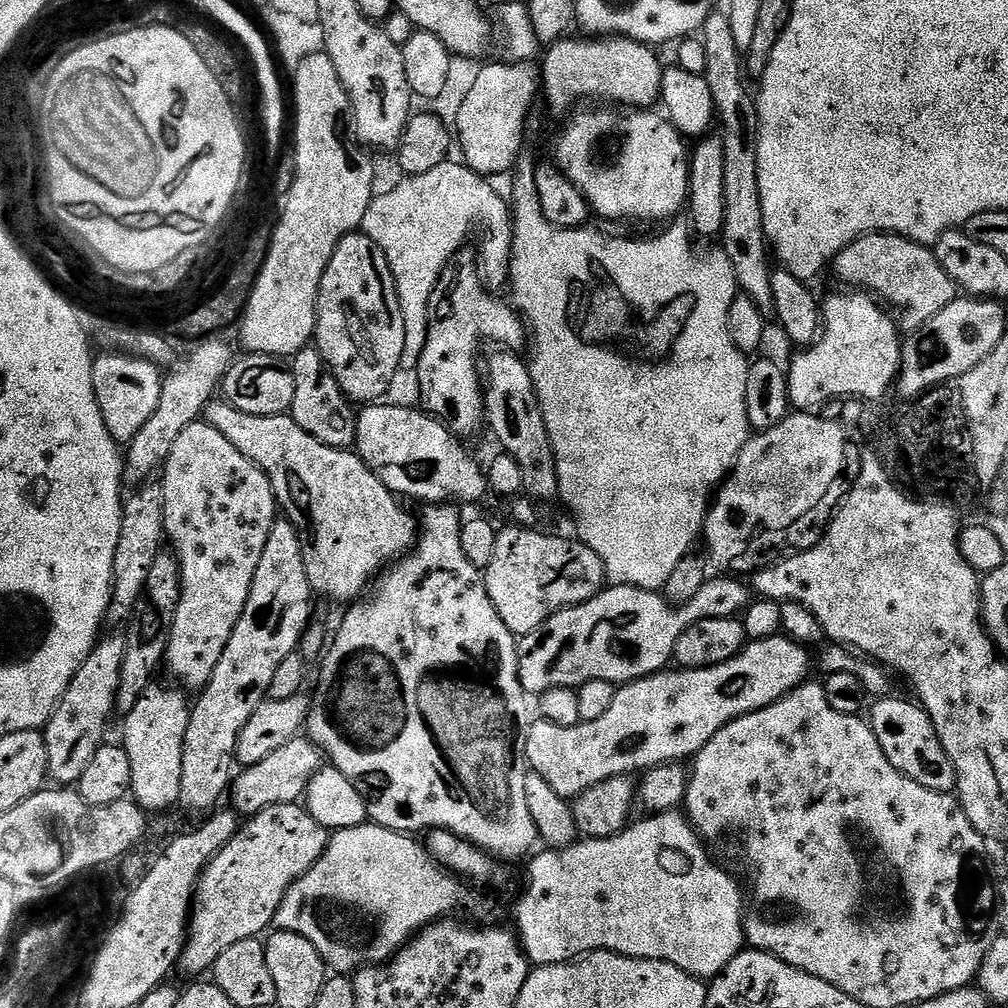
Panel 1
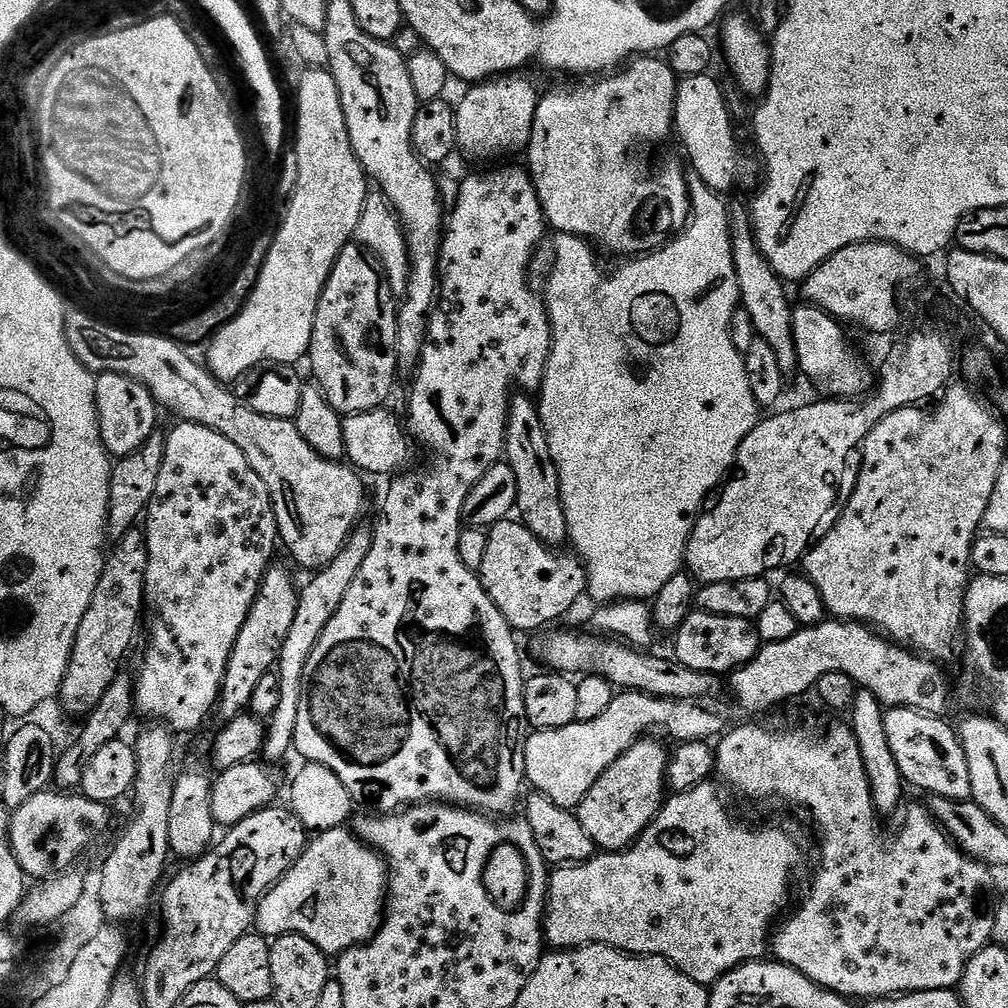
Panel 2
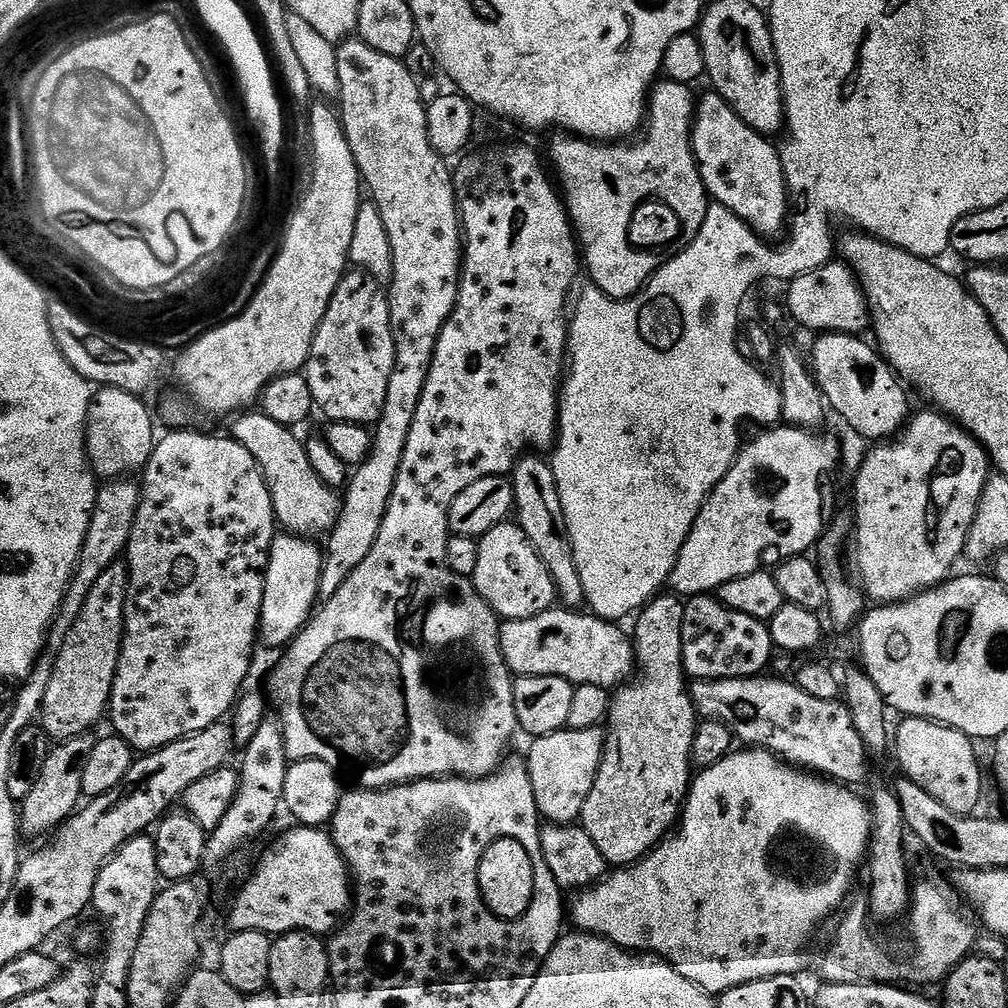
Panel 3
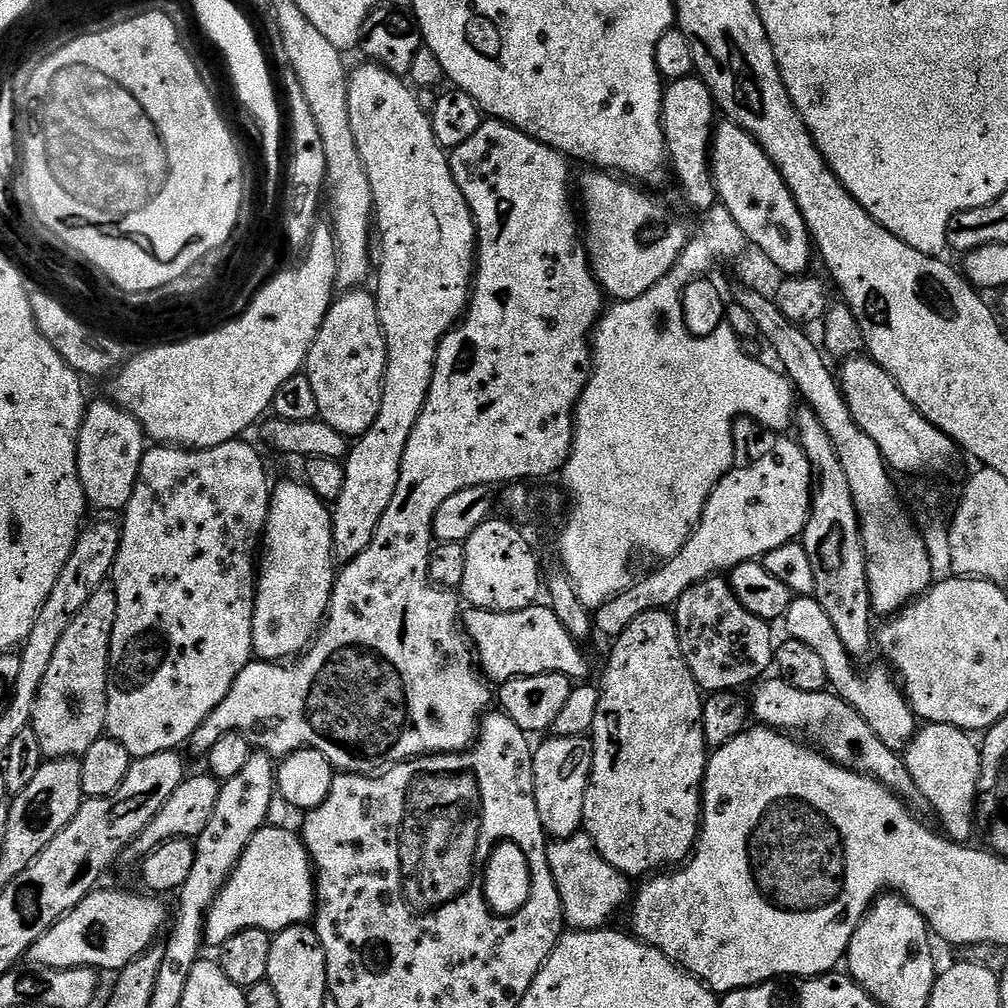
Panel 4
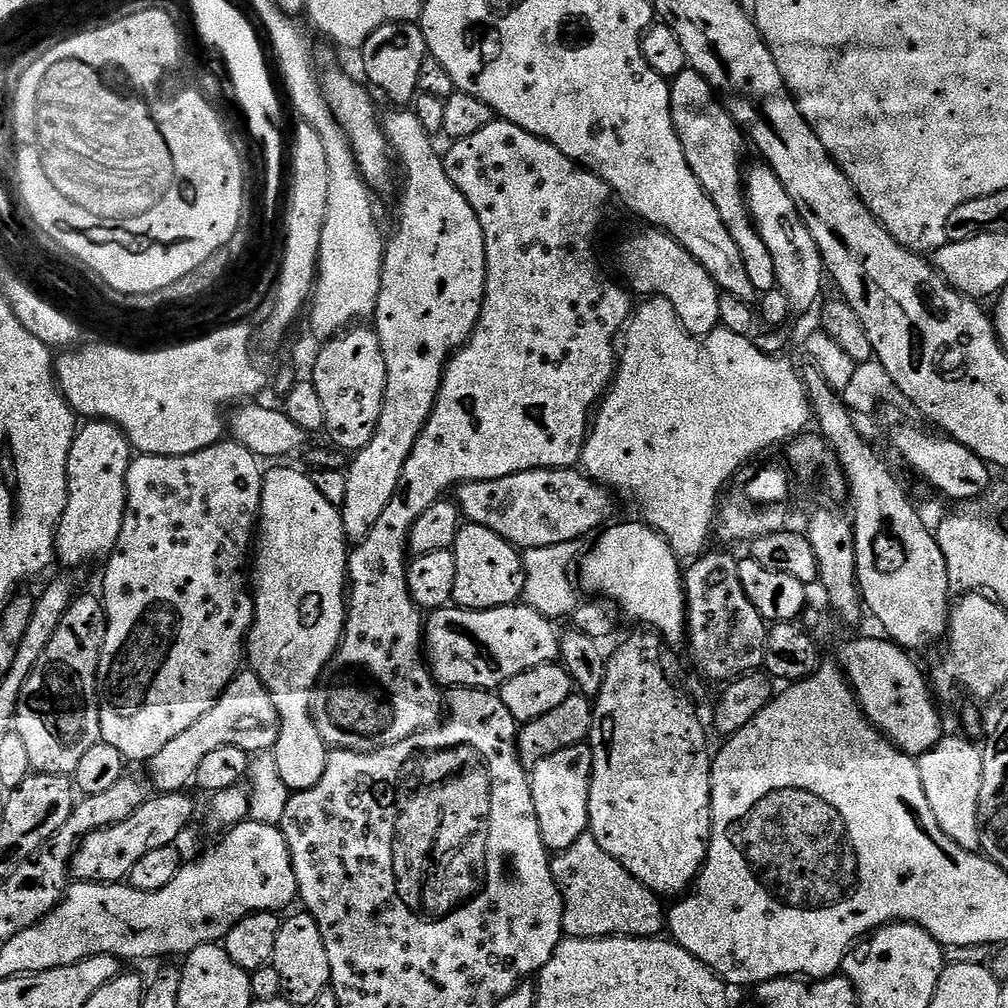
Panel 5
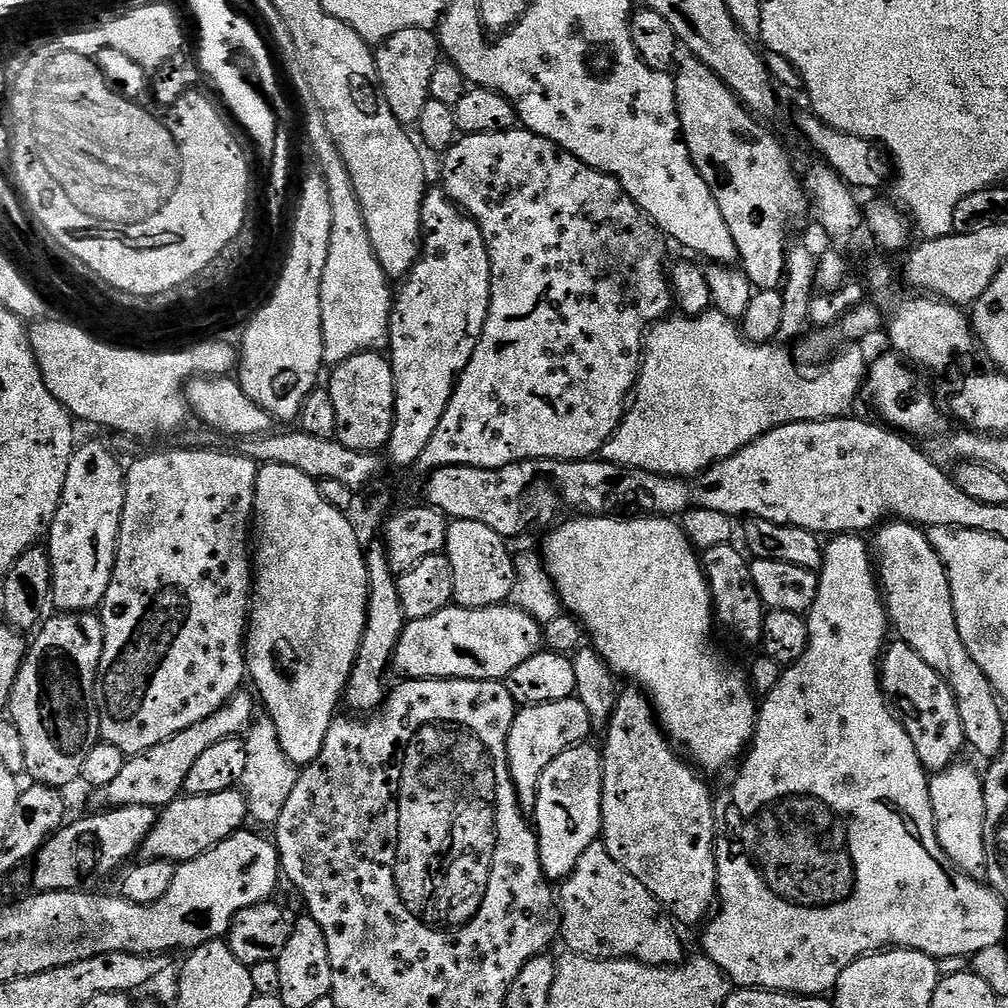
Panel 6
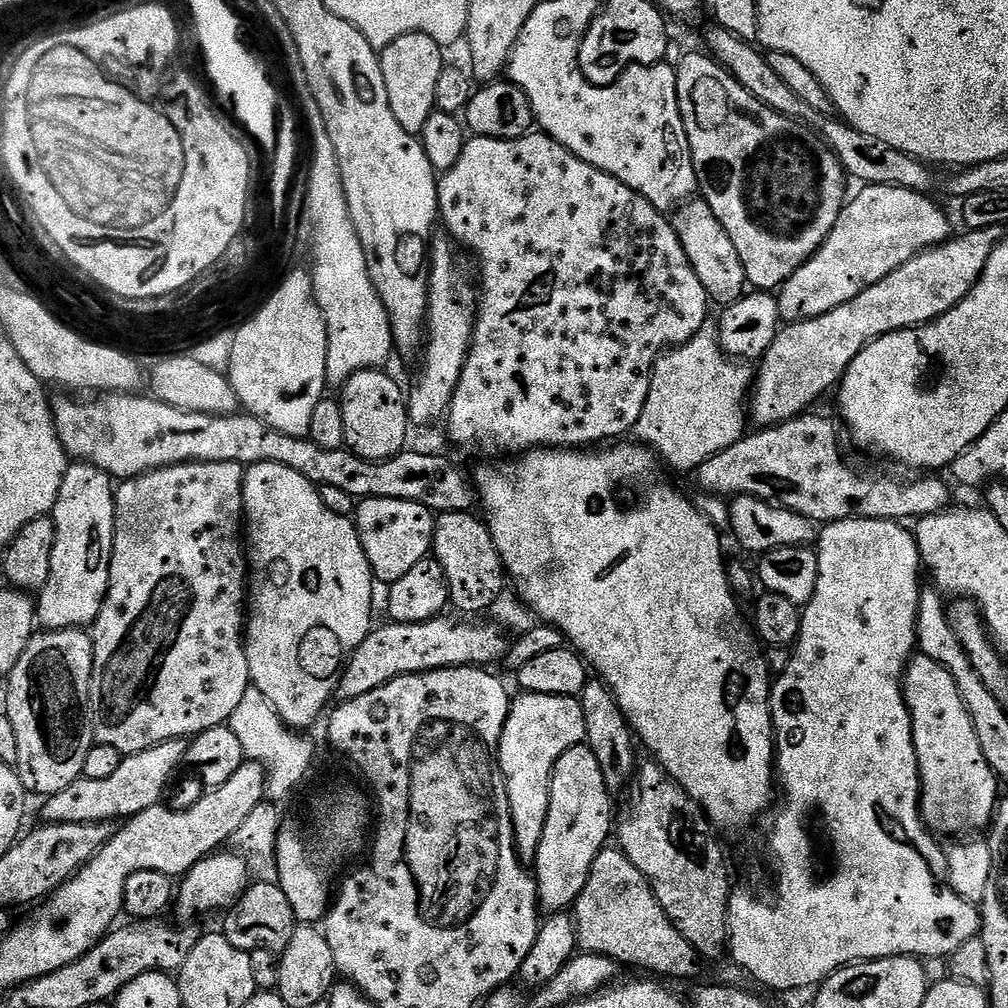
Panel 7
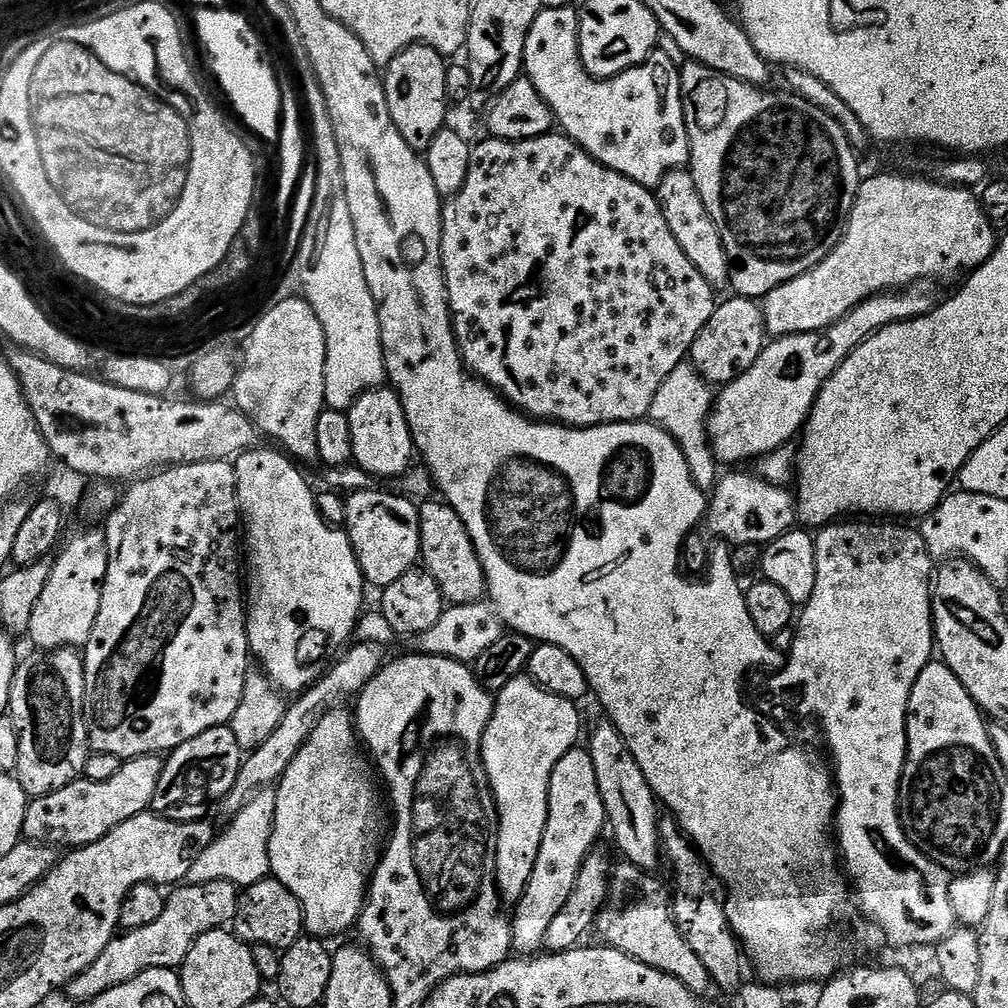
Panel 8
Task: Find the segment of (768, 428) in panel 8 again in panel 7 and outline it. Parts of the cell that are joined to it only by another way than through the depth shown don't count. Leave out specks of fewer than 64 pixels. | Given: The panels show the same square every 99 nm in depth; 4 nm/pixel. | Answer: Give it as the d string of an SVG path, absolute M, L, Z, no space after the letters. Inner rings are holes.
M998 228L968 230L963 234L910 258L898 270L862 290L858 298L850 298L850 302L813 320L785 323L759 361L760 373L757 376L755 373L750 388L751 423L753 420L760 428L771 428L773 424L784 424L795 416L805 415L819 396L839 385L850 362L858 358L867 344L903 328L928 324L958 306L980 281L990 254L1002 239Z

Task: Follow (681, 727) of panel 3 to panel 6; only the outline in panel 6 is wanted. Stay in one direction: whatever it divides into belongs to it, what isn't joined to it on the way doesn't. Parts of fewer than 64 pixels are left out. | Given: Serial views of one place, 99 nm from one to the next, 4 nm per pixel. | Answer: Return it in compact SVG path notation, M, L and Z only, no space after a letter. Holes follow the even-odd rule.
M621 691L617 695L614 714L603 733L602 843L610 858L614 858L622 870L634 874L634 878L638 878L638 882L642 882L642 886L646 886L646 890L650 890L650 894L654 894L654 898L668 909L677 925L700 926L709 919L718 904L714 792L712 796L707 782L703 780L705 777L668 739L656 719L652 701L643 691L635 691Z

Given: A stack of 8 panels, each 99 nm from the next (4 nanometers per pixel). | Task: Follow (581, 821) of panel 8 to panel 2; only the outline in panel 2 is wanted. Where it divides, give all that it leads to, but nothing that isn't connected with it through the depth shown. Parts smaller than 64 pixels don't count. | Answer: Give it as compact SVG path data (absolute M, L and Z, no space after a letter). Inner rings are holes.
M621 691L613 695L610 710L593 720L577 720L561 728L541 728L533 731L524 742L524 774L539 795L558 802L558 806L575 810L582 798L602 778L606 770L618 760L635 741L647 737L655 728L673 736L673 741L708 740L725 731L726 725L695 700L663 700L644 692Z

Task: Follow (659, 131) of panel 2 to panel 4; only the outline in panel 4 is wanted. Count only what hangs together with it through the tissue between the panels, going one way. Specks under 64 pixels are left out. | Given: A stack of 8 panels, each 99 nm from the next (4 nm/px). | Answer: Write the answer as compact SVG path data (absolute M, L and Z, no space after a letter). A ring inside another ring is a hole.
M695 75L687 76L681 80L671 81L664 90L664 141L668 143L668 158L670 168L676 171L676 180L684 191L684 196L696 208L707 210L717 203L716 181L712 179L712 166L710 153L712 151L712 138L714 125L718 120L718 109L712 99L712 91L705 86L703 80ZM608 170L585 172L588 173L580 180L580 196L584 199L582 220L583 223L584 220L588 223L586 247L592 275L613 301L633 300L646 294L646 290L650 290L666 274L670 274L672 268L679 265L680 255L688 245L690 232L688 233L687 226L658 197L643 192L640 189L643 187L637 186L631 179L621 178Z

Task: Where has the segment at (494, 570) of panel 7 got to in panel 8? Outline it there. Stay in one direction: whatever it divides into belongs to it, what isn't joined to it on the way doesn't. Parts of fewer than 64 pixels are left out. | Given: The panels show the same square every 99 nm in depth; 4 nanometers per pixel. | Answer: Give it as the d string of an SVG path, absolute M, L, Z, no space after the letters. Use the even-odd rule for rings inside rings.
M429 498L419 505L420 509L420 560L429 574L438 582L438 590L442 590L445 601L453 604L479 604L485 599L488 583L482 570L482 562L478 558L478 550L474 550L474 542L470 534L466 534L466 526L462 518L443 499Z

